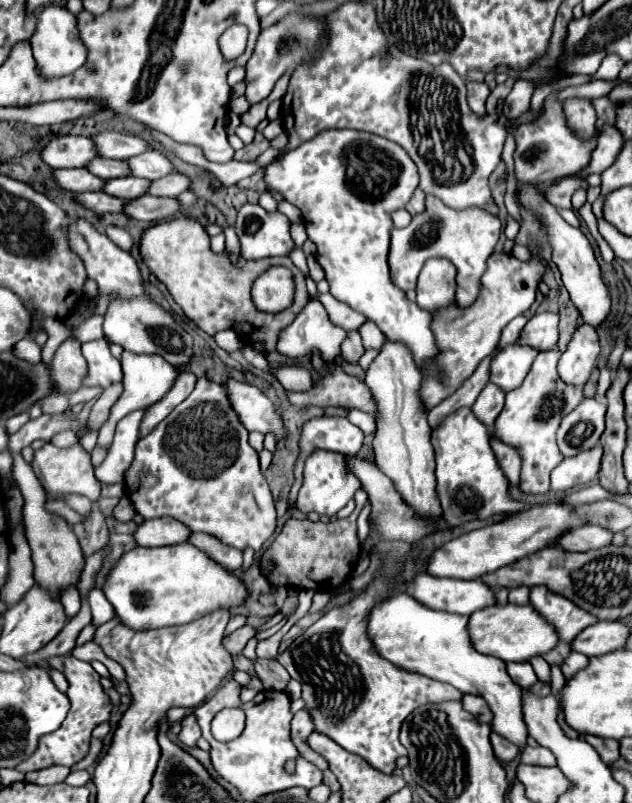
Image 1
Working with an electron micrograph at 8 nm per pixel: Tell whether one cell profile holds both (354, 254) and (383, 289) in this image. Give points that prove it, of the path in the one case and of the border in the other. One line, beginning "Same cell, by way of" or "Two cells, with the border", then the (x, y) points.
Same cell, by way of (365, 272)

